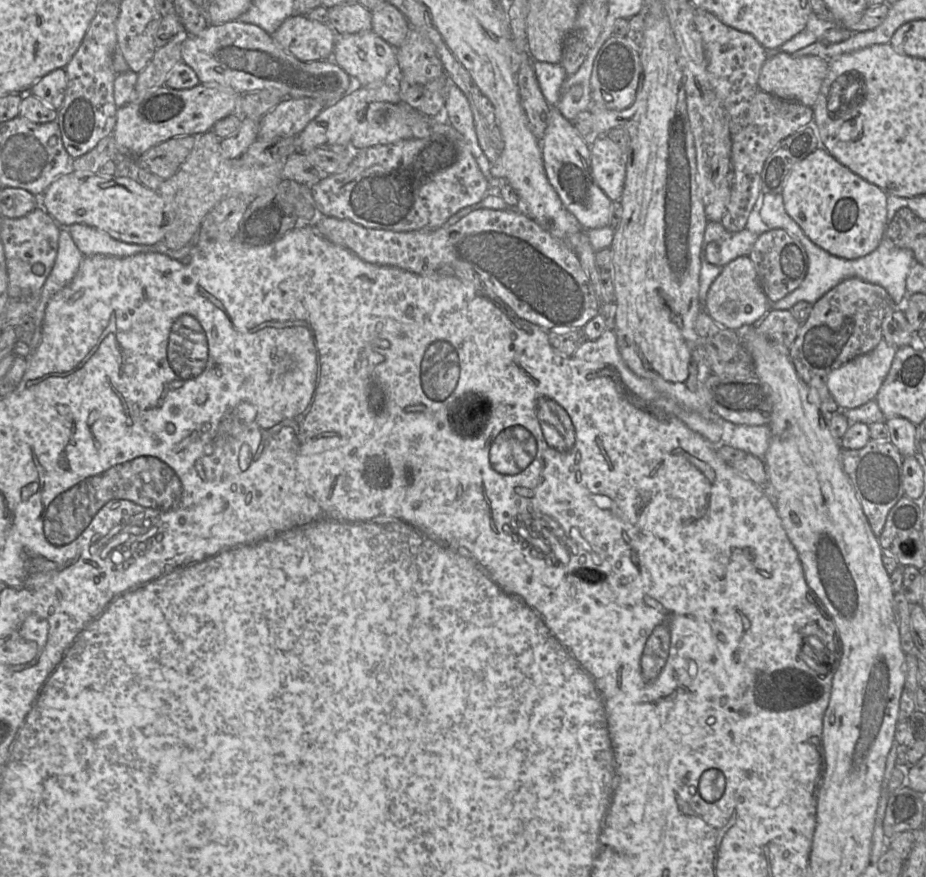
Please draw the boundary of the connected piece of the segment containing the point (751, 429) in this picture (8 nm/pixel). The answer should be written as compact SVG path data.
M768 425L732 426L727 435L727 445L764 459L770 445L771 430Z

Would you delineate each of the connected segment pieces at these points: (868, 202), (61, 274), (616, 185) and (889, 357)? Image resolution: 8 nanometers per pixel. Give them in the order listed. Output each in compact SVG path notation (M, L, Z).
M822 146L792 168L781 195L787 214L809 239L842 259L870 254L887 229L887 194L842 165Z
M60 229L54 266L37 295L37 306L29 314L36 327L42 327L48 302L73 280L83 259L84 255L76 246L71 235L66 230Z
M605 136L591 146L592 176L611 201L619 201L626 176L627 151Z
M882 339L872 351L856 357L829 373L827 387L840 410L858 408L876 398L891 368L896 351L897 347Z

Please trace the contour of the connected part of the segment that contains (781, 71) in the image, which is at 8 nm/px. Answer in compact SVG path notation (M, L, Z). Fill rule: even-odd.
M779 52L769 57L763 64L758 86L763 92L772 94L784 100L794 100L812 107L819 95L821 85L828 74L829 60L819 56L794 57L785 52Z

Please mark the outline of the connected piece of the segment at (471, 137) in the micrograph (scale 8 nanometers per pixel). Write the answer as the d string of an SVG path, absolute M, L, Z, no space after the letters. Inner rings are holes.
M454 83L449 84L442 114L434 117L445 118L462 134L488 185L490 187L498 186L499 179L491 174L492 164L479 145L469 101Z

